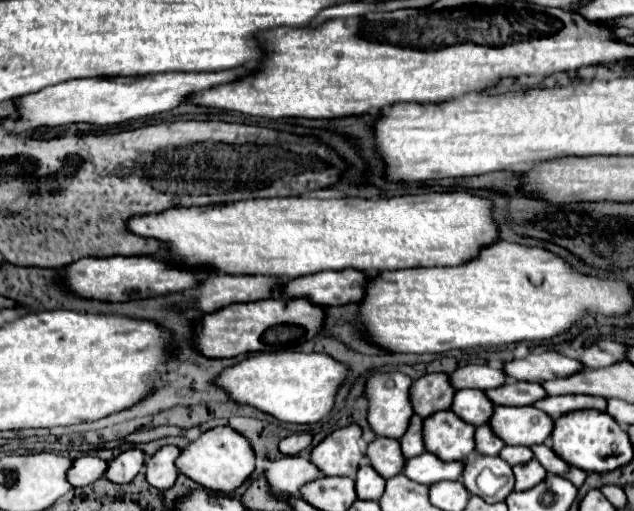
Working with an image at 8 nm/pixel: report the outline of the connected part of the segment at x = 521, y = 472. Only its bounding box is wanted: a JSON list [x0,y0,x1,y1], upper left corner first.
[512,460,546,492]

